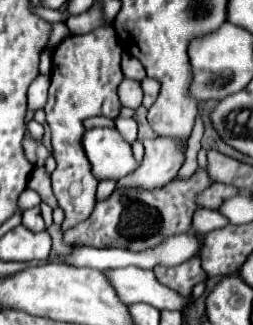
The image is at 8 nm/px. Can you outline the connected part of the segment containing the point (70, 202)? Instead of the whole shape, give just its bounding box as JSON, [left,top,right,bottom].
[45,27,123,231]

